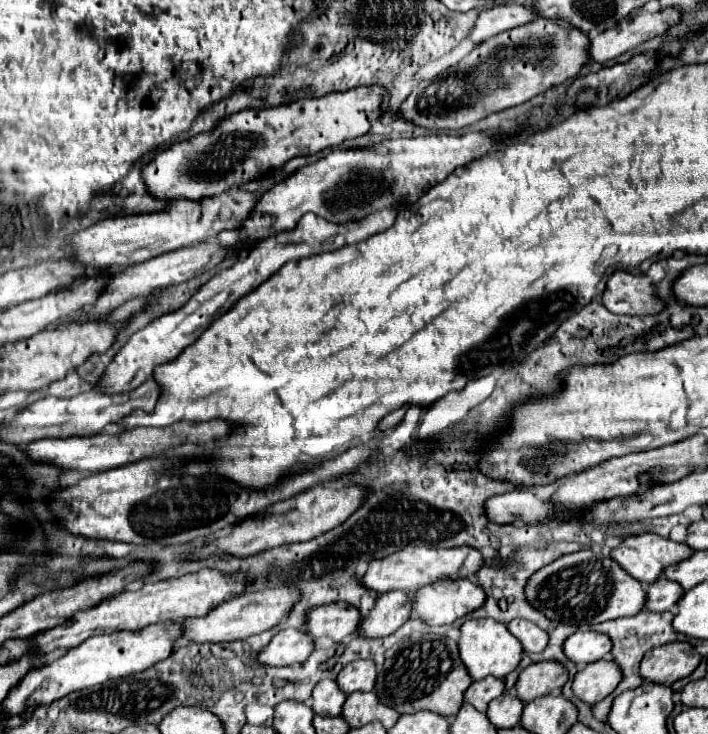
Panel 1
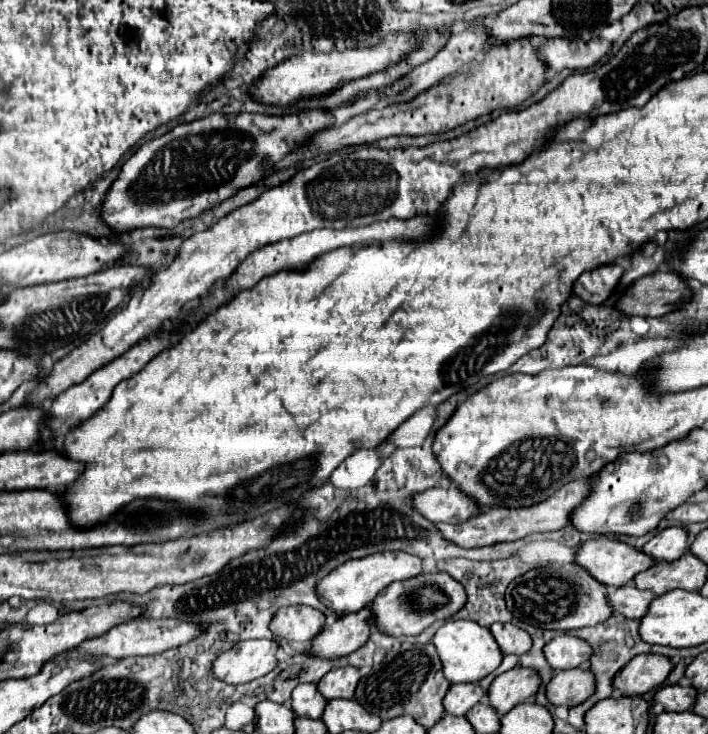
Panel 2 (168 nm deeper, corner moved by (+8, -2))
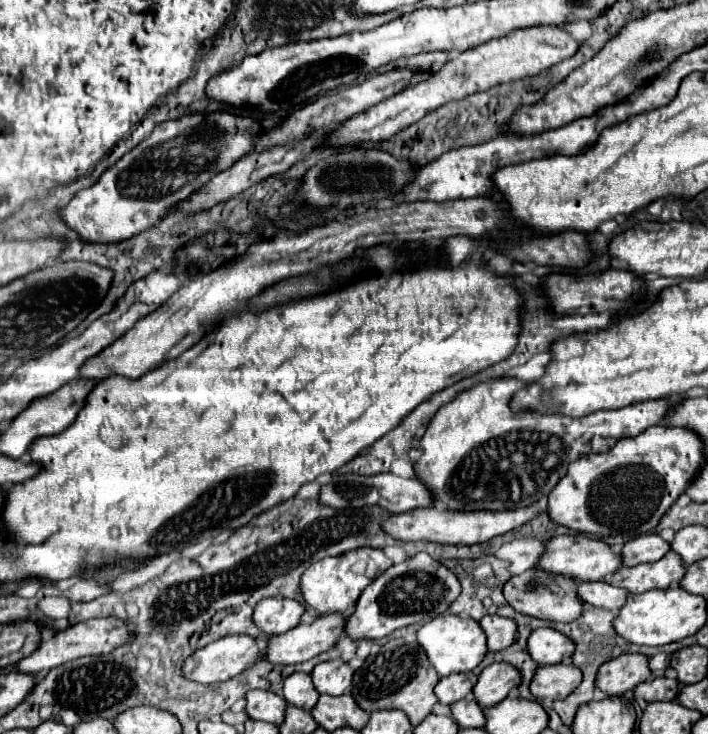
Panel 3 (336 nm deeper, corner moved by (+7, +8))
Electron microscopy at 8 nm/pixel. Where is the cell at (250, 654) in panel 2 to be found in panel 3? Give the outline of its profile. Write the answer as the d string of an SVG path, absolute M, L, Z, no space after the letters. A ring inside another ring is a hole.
M228 635L222 637L198 651L194 651L182 665L182 677L188 681L196 681L202 685L212 685L212 683L220 683L220 681L228 681L230 677L242 673L250 663L258 661L262 657L260 647L256 645L256 641L252 637L246 635Z

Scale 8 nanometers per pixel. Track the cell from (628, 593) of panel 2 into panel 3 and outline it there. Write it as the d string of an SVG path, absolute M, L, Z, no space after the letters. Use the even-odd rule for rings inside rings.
M596 581L596 583L580 583L578 597L582 599L582 603L590 607L600 607L600 609L616 613L618 605L626 601L628 593L622 593L622 589L614 589L612 585L606 585L604 581Z

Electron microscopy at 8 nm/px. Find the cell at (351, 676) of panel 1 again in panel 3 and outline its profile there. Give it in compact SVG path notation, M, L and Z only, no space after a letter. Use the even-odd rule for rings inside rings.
M326 661L326 663L318 663L312 669L312 681L316 691L322 695L344 695L350 685L352 685L352 675L354 671L348 667L348 663L344 661Z

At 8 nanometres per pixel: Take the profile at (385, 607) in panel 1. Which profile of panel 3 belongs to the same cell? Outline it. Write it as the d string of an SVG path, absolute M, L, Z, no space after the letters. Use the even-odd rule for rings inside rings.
M344 615L316 617L310 625L298 625L268 639L266 661L272 665L298 665L336 645L344 633Z

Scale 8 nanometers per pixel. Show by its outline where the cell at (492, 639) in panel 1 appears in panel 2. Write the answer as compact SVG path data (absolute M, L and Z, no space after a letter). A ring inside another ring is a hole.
M447 621L435 633L433 643L441 657L443 673L451 683L467 683L467 681L477 683L483 677L487 677L491 671L495 671L503 661L503 653L499 651L491 631L473 621Z

